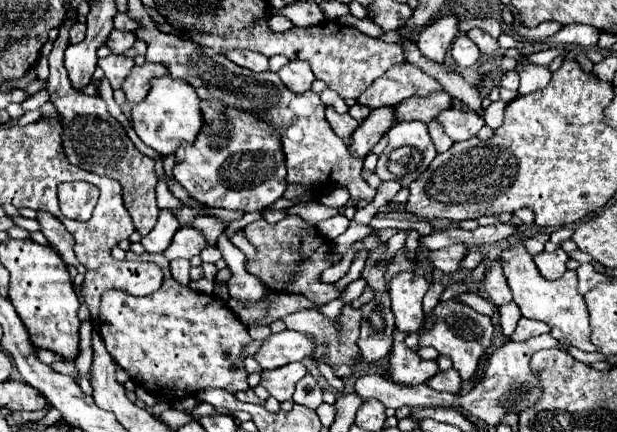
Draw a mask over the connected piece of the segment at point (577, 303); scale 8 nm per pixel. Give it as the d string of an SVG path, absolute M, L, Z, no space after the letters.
M522 244L512 246L502 252L502 270L508 280L508 286L512 290L514 302L518 304L524 318L540 320L550 326L550 334L560 340L568 342L584 352L598 352L598 348L590 342L590 322L588 322L588 310L584 304L584 296L578 292L578 278L576 272L566 272L556 282L548 282L540 276L536 270L536 264L532 262L532 256L526 252Z

